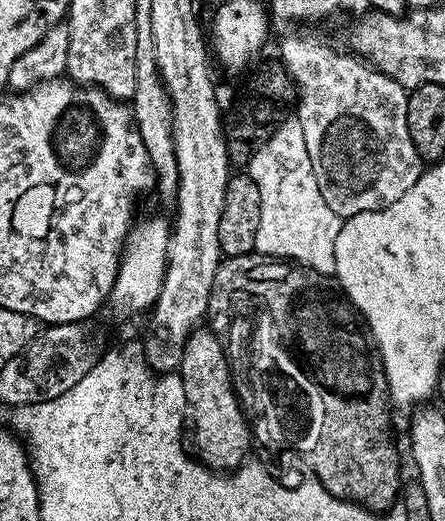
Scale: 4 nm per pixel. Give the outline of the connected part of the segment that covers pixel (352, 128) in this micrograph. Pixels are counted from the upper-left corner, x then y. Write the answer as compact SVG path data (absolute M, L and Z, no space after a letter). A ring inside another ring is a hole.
M287 37L280 43L279 53L283 68L299 88L297 120L305 135L305 151L309 151L313 175L317 175L317 187L321 187L321 196L329 203L329 211L346 219L397 203L397 199L417 183L425 168L409 135L408 90L389 75L377 71L374 65L367 64L362 57L350 51L342 53L317 37Z

